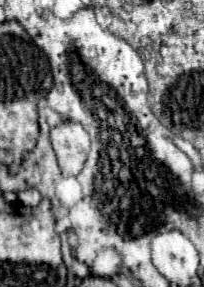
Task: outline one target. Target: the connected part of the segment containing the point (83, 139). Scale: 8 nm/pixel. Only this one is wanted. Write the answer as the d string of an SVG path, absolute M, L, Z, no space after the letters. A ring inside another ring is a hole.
M61 123L51 129L51 145L65 177L79 175L89 155L89 135L79 123Z

